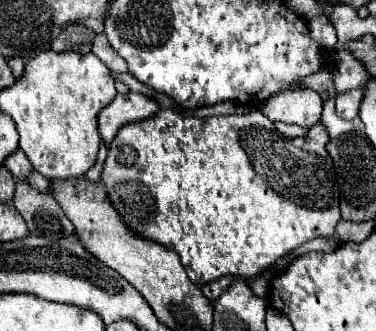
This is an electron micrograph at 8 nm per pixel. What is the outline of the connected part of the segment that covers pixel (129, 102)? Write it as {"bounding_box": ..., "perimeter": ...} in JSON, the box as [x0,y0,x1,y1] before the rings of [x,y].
{"bounding_box":[97,92,159,144],"perimeter":[[[129,92],[125,96],[117,94],[115,100],[109,106],[105,106],[97,116],[99,134],[105,140],[105,144],[109,144],[123,124],[141,122],[143,118],[155,116],[157,112],[159,112],[159,102],[151,96],[139,92]]]}

